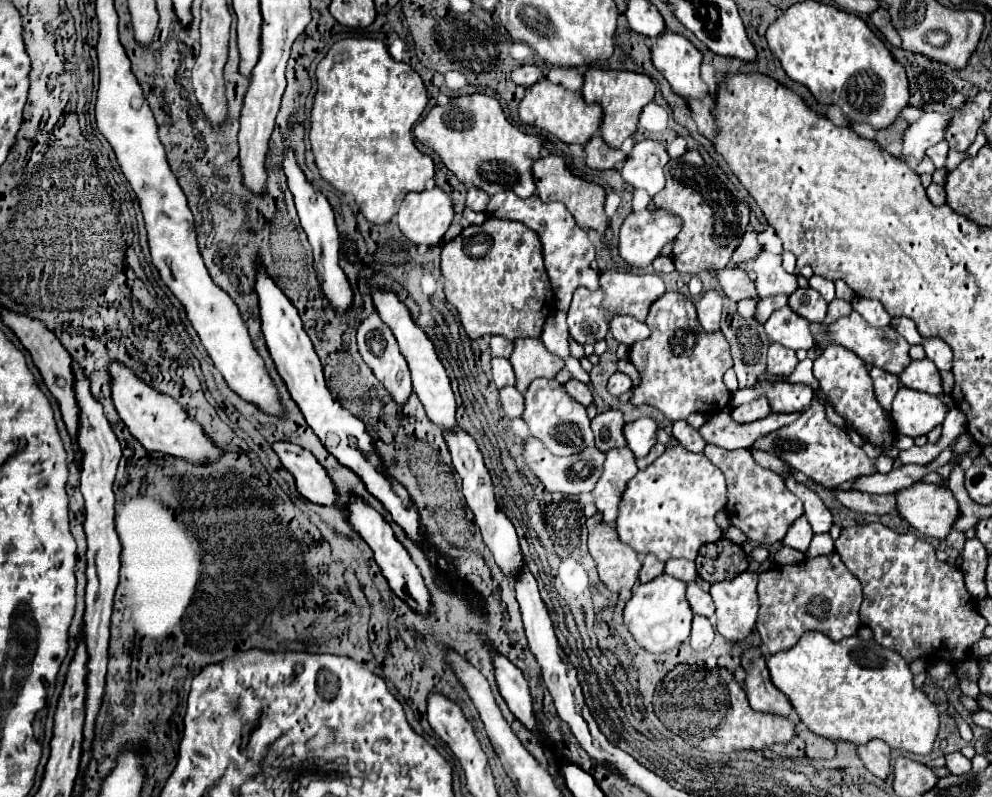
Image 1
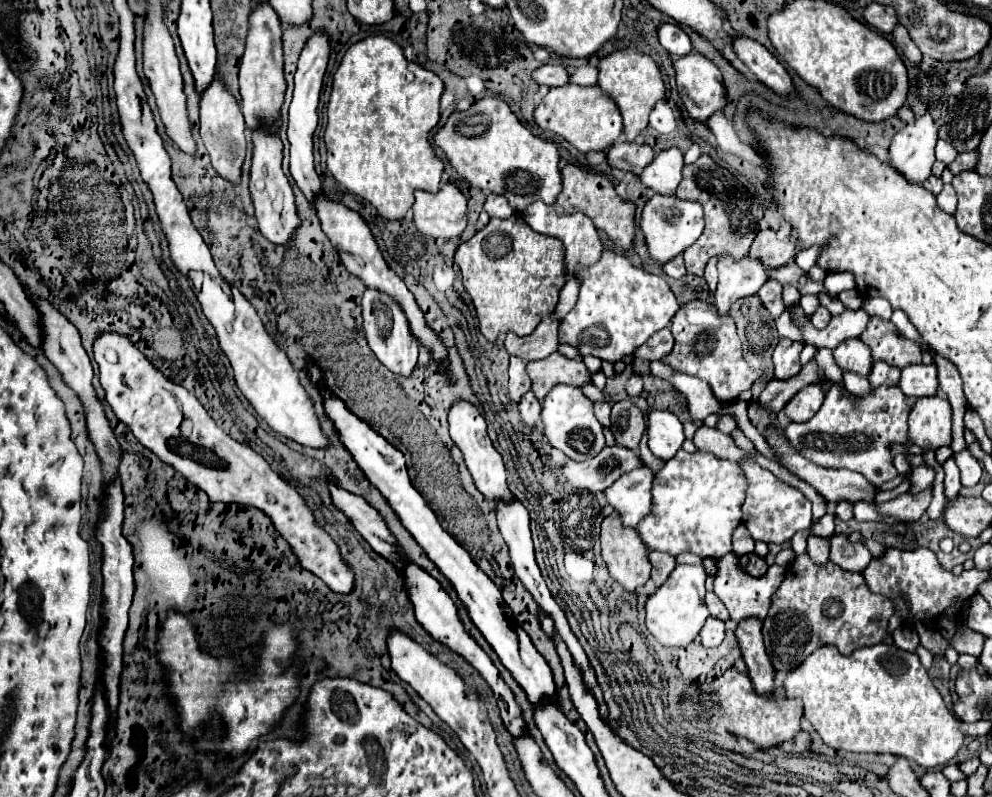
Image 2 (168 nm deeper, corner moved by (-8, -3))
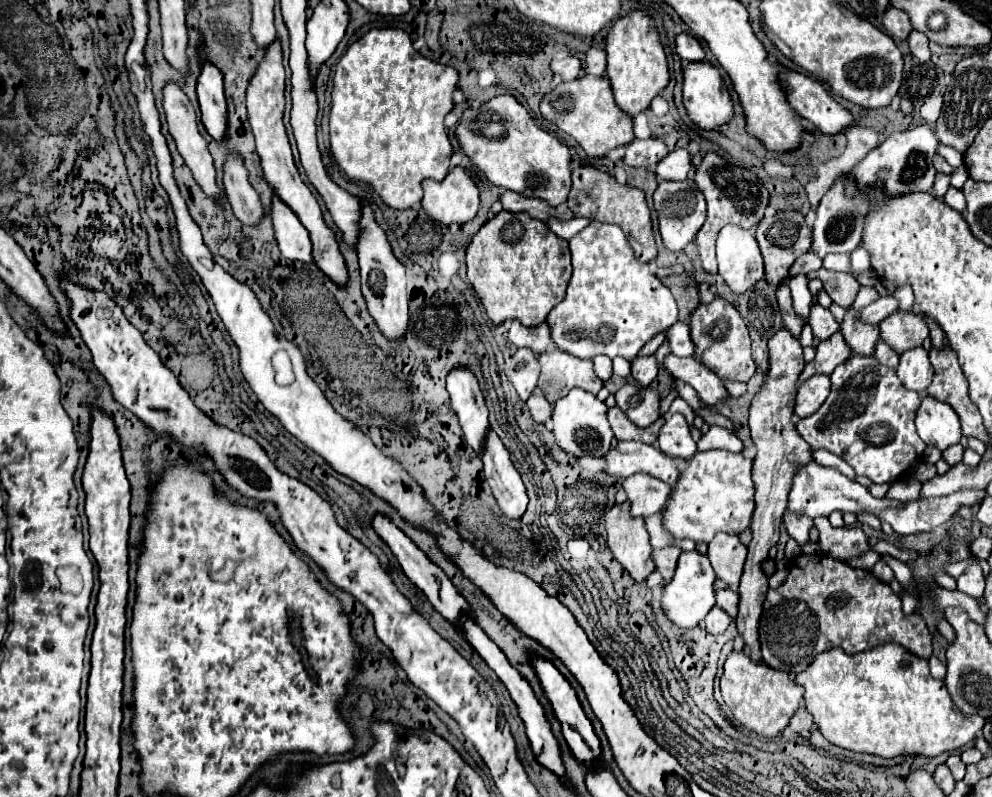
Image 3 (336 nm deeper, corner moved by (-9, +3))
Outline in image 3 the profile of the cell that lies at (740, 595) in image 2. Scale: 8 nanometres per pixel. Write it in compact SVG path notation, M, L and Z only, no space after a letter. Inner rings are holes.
M719 532L719 536L711 540L707 556L717 578L727 582L727 588L737 592L743 574L743 564L747 558L747 546L739 542L739 536Z

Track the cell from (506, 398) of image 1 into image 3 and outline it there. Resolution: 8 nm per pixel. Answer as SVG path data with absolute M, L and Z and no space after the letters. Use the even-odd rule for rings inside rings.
M535 388L535 392L529 396L527 406L529 406L529 412L531 412L535 422L545 422L551 416L551 412L553 412L553 404L549 404L543 398L543 392L539 388Z

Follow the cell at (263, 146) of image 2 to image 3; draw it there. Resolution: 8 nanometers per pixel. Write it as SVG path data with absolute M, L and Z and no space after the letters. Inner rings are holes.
M275 190L271 198L271 220L281 254L289 260L299 260L305 264L313 262L311 240L307 236L307 230L303 228L303 224L299 224L299 218L291 212L291 208L287 208L283 200L279 200Z

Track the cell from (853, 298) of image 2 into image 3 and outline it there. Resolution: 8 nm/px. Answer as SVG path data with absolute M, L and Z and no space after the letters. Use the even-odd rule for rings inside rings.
M821 268L817 272L807 274L809 278L821 278L825 292L831 296L831 300L843 308L849 308L855 302L855 296L859 292L859 282L847 274L847 272L833 272L827 268Z

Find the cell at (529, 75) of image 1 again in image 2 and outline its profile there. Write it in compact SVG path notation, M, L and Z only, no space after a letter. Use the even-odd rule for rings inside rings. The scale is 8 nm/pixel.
M552 64L540 66L538 70L534 70L532 76L538 84L546 84L546 86L564 86L570 82L566 68L564 66L552 66Z

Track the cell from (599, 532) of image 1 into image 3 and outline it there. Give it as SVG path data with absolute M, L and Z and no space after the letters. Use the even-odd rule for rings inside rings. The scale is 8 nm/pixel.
M623 502L615 504L605 514L605 524L607 546L613 558L633 576L635 582L643 582L655 570L643 518L633 518L629 514L629 502Z

